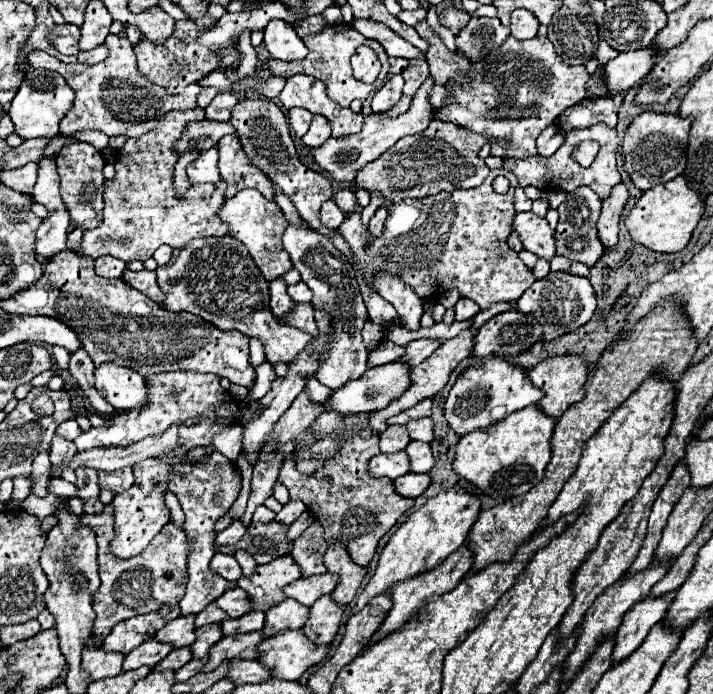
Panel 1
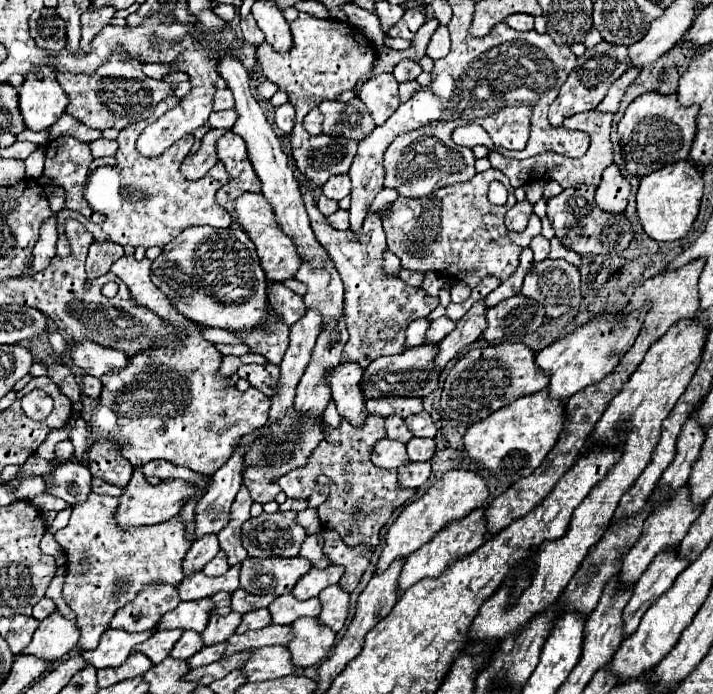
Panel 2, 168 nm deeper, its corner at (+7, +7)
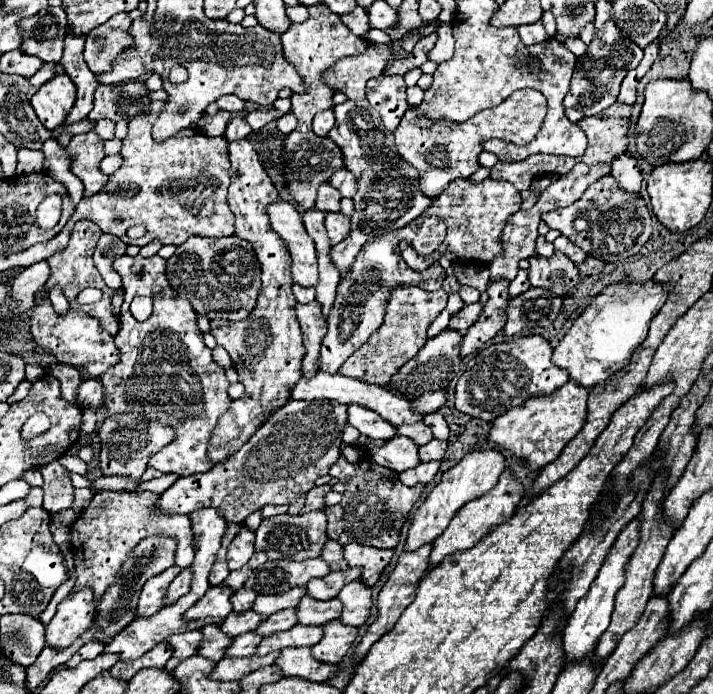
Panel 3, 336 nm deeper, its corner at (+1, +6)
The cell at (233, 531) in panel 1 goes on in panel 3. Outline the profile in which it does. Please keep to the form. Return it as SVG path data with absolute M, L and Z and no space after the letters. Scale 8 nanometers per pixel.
M183 568L179 572L179 576L171 582L171 586L167 590L167 602L165 604L173 604L177 598L187 594L189 588L191 588L191 580L193 580L193 570L191 568Z

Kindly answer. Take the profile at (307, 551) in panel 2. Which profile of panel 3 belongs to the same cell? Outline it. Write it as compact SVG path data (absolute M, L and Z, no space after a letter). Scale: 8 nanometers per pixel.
M327 540L325 542L325 546L321 550L321 558L325 558L325 562L329 564L331 570L345 570L345 568L349 568L347 562L343 560L341 550L343 550L343 546L339 542L335 542L335 540Z

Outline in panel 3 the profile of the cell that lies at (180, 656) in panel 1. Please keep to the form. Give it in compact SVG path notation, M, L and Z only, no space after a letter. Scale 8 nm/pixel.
M211 624L211 626L203 626L201 628L201 634L203 634L203 640L197 648L197 654L203 656L203 658L209 658L213 662L219 662L225 654L225 646L229 646L231 638L225 638L219 630L219 626Z

